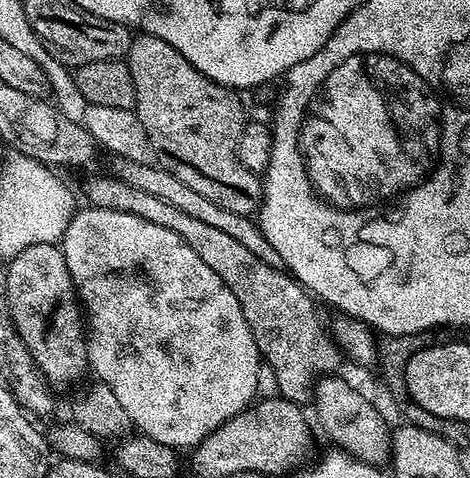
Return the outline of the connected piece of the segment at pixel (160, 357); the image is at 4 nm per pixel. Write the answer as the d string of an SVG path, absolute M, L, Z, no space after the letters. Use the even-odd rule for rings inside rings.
M90 205L76 210L75 216L69 221L69 225L65 229L61 240L63 256L65 257L65 265L69 265L69 273L71 280L75 286L75 293L79 297L81 310L85 316L85 327L87 337L87 361L90 370L95 371L94 378L100 383L109 385L109 389L113 389L113 393L117 396L117 401L121 404L121 409L125 409L125 413L129 413L131 418L131 426L136 432L153 437L153 441L161 441L161 445L169 445L176 449L194 449L196 445L205 437L209 437L209 433L213 433L213 429L217 429L225 421L229 421L237 413L241 413L247 407L251 406L253 400L258 396L257 389L257 373L261 356L257 349L257 341L253 337L253 333L249 329L249 321L245 321L245 313L241 313L241 305L237 301L237 297L233 297L233 292L229 290L229 285L225 285L225 281L221 281L221 277L217 277L217 273L213 273L213 269L209 269L209 265L205 265L205 261L201 261L201 257L197 257L197 253L193 253L193 249L189 249L189 245L185 245L185 241L181 241L181 237L177 237L177 233L173 233L173 229L165 229L165 225L153 225L153 221L144 221L141 217L137 217L133 213L117 213L113 209L101 209Z

